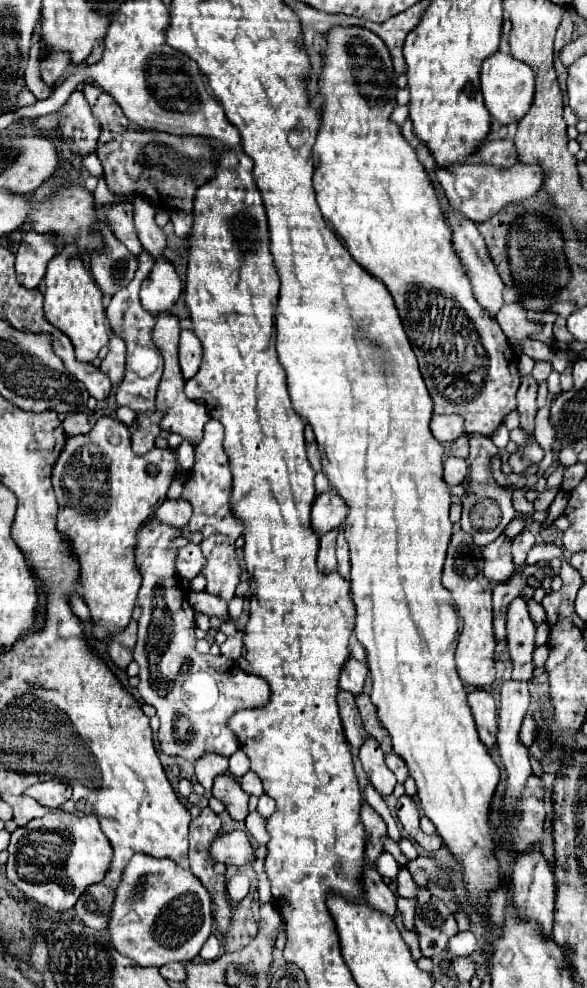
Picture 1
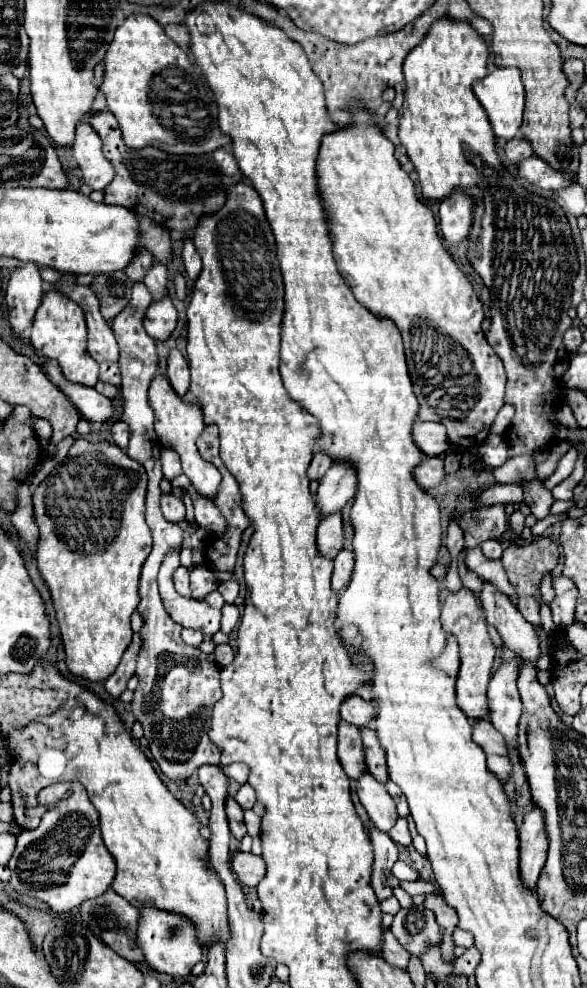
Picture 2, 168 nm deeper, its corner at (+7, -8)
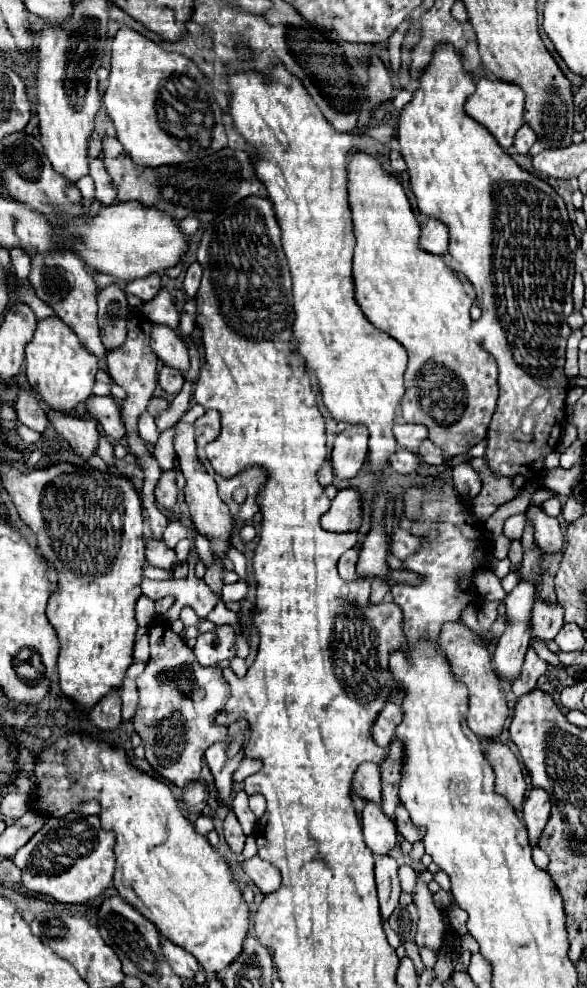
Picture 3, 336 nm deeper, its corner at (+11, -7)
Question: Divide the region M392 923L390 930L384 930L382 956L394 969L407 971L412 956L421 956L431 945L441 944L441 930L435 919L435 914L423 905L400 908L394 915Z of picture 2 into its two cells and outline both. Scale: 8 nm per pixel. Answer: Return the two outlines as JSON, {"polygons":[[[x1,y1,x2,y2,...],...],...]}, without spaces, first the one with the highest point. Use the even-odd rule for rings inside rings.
{"polygons":[[[423,905,400,908,390,930,412,956,421,956,428,947,441,944,442,936,433,911]],[[384,930,382,956,394,969,407,971,412,954,409,954,409,952,401,946,396,937,393,936,391,930]]]}

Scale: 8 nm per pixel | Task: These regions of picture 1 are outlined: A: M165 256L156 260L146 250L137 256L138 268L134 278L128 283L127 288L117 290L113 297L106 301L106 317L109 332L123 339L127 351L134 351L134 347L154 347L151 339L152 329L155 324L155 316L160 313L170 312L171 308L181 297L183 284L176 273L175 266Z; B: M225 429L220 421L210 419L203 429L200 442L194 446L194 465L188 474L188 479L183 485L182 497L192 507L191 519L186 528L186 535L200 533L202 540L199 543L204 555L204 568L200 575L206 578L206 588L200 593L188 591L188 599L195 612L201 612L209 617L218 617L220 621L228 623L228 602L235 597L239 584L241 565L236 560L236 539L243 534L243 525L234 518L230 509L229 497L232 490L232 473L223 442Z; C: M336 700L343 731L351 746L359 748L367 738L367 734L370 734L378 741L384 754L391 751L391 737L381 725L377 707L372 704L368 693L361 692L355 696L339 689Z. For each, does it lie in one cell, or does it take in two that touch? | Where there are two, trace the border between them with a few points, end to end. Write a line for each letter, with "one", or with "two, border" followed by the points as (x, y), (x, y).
A: two, border (155, 260), (147, 277), (138, 289), (140, 303), (154, 316)
B: two, border (203, 591), (213, 596), (221, 597), (227, 602)
C: two, border (355, 696), (355, 707), (359, 713), (363, 729), (367, 733)

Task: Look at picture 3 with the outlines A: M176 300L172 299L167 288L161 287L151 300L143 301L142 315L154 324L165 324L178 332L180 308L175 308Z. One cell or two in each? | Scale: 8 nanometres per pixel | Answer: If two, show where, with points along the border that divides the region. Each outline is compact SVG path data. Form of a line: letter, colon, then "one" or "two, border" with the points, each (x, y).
A: one

